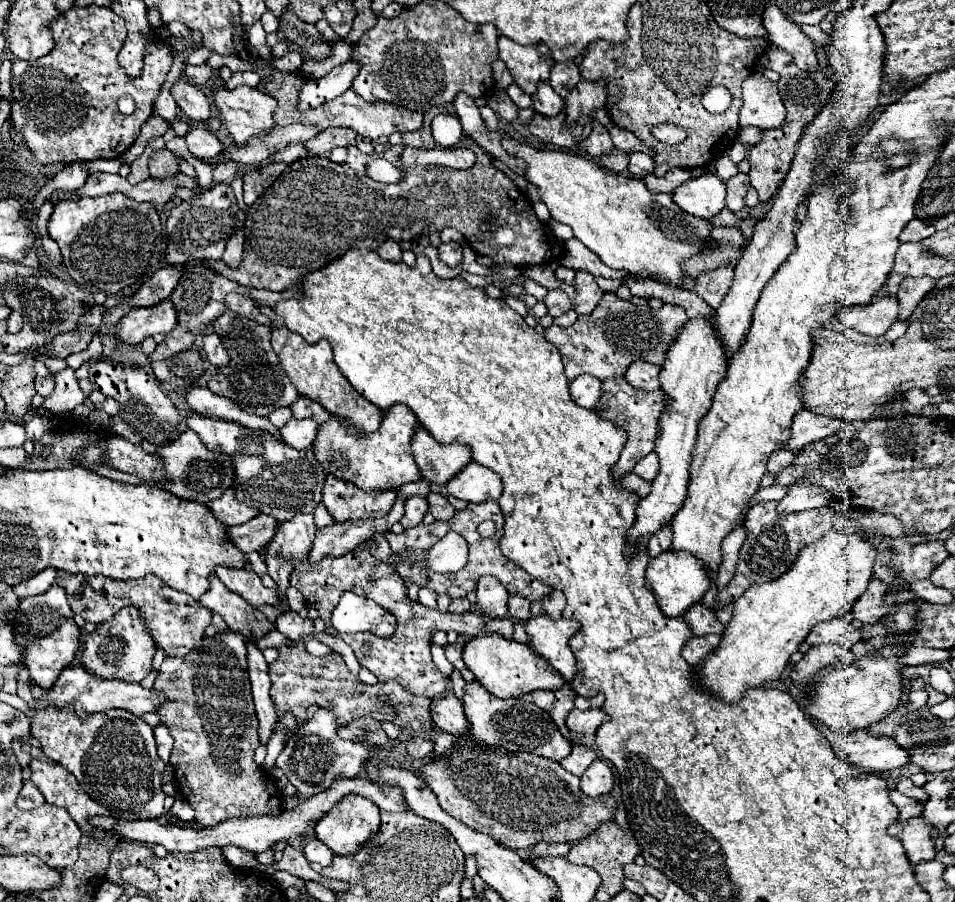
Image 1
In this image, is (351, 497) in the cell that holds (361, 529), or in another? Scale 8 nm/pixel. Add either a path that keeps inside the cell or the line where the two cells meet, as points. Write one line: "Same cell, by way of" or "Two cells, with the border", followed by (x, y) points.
Two cells, with the border (334, 522), (382, 518), (391, 511), (391, 508), (393, 507), (393, 504), (395, 503), (395, 500), (398, 497)

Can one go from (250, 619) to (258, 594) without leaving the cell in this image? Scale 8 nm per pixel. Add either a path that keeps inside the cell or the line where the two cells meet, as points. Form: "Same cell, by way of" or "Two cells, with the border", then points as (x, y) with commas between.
Two cells, with the border (215, 575), (229, 590), (236, 592), (249, 604), (258, 609)

